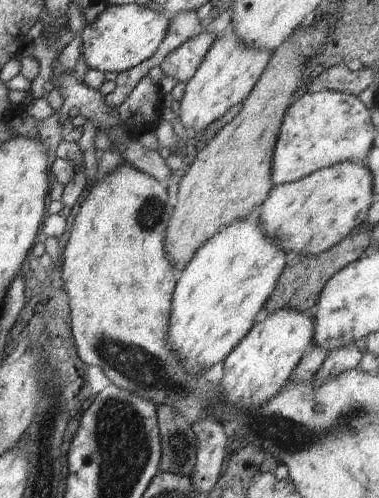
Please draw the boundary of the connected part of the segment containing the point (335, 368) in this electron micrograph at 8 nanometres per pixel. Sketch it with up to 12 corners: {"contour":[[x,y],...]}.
{"contour":[[354,342],[330,350],[312,381],[321,385],[356,369],[363,355]]}

